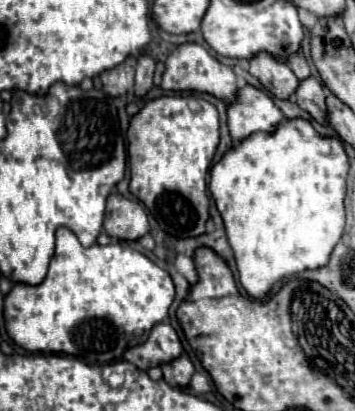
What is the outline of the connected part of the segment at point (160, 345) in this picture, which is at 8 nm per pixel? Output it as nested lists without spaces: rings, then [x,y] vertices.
[[[159,323],[151,329],[149,339],[143,345],[127,349],[123,359],[133,363],[141,371],[149,371],[151,367],[159,367],[163,363],[171,363],[179,359],[183,353],[183,345],[169,323]]]

